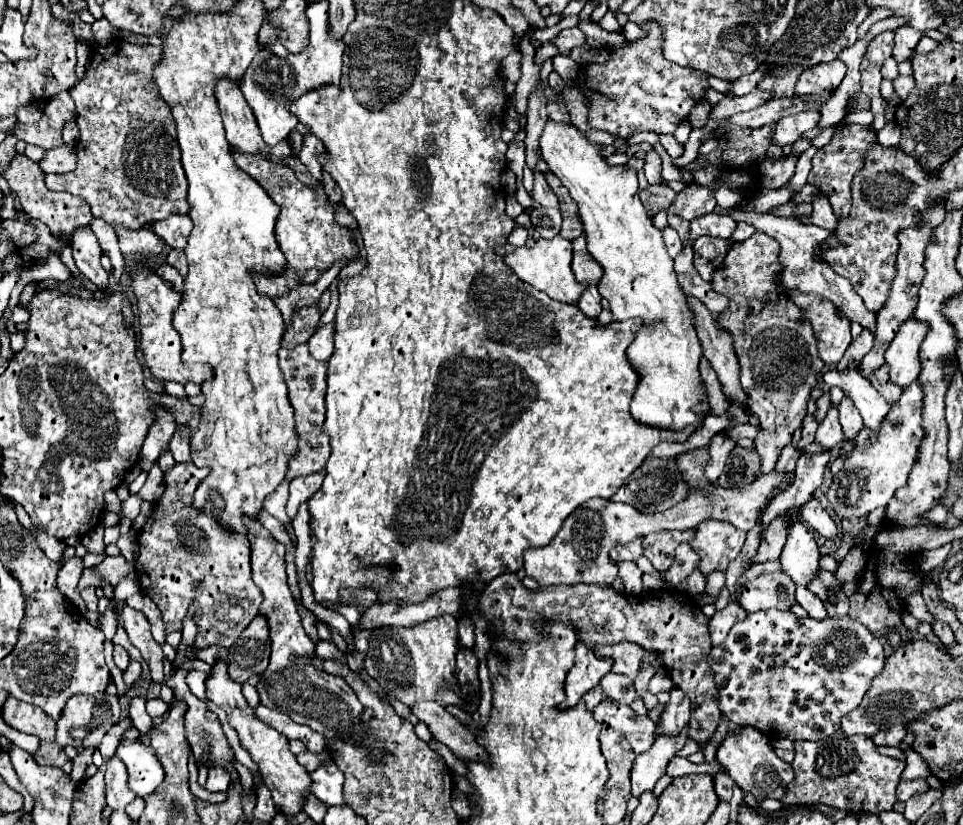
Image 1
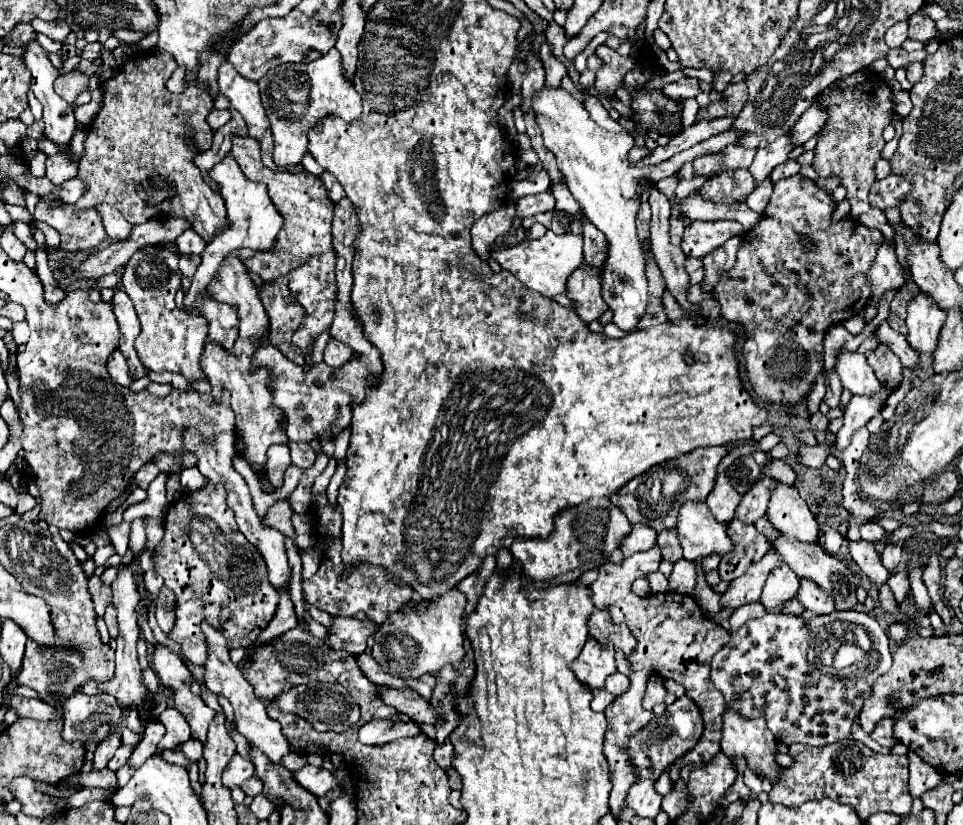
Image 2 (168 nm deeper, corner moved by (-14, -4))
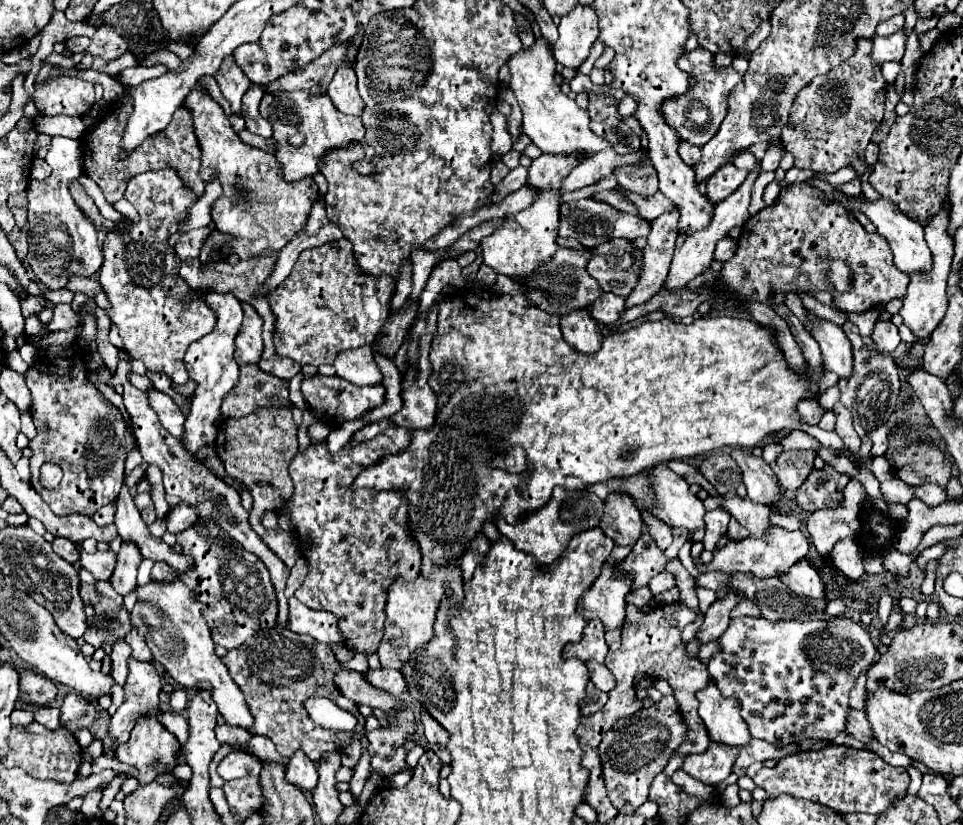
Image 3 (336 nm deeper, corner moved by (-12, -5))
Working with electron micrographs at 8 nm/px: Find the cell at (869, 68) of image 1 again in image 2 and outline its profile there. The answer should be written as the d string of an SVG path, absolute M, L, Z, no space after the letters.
M908 21L896 23L886 31L886 43L888 47L900 47L908 39Z

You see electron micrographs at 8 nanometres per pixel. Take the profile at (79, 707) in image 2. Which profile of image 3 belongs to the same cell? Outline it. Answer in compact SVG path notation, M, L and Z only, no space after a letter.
M70 692L70 694L66 694L66 698L60 706L60 712L62 712L60 714L62 728L68 732L76 732L82 728L90 728L94 724L98 708L88 698L84 698L76 692Z

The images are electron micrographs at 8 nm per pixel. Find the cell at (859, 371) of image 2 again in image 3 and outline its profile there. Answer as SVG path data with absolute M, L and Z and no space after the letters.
M810 312L810 320L814 322L812 336L820 344L824 368L828 372L838 374L838 378L846 378L854 374L854 356L852 344L846 338L844 330L828 320L818 320L816 314Z

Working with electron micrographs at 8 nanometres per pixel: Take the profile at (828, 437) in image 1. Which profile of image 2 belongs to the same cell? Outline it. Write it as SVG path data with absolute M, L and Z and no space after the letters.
M800 445L798 447L798 455L796 461L808 469L820 469L826 461L826 457L830 455L830 445L816 445L816 447L808 447L808 445Z

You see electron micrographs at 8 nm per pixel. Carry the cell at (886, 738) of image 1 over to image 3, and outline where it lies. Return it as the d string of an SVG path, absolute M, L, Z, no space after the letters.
M850 710L850 720L846 722L846 732L850 732L856 740L862 740L862 742L872 742L874 740L874 734L872 734L872 728L870 728L870 722L868 722L868 716L864 710Z

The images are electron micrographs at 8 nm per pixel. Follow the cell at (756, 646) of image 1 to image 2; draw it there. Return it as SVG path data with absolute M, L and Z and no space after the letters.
M836 611L828 615L816 615L812 619L804 617L790 617L790 615L776 615L776 613L766 613L760 619L750 619L746 621L738 631L730 633L730 643L722 647L722 651L712 659L712 683L722 691L726 705L738 711L744 717L764 717L768 723L768 729L772 735L776 735L778 741L784 745L792 743L802 743L802 745L814 745L822 747L828 743L836 743L848 737L852 721L858 717L862 711L864 701L870 697L870 687L872 683L884 675L892 667L892 653L888 647L888 635L886 631L878 625L876 619L872 619L866 613L846 613L842 615L840 621L844 623L858 623L866 629L868 637L872 639L874 651L880 653L880 659L876 663L876 669L850 669L850 675L828 675L822 671L820 659L814 659L816 647L814 647L814 635L818 633L820 627L830 625L836 621Z

